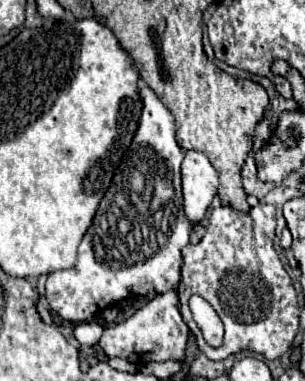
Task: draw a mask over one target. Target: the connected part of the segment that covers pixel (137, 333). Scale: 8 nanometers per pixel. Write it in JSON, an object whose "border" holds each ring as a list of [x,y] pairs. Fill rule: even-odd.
{"border":[[[177,292],[157,294],[151,302],[139,308],[131,318],[121,324],[109,326],[103,330],[99,346],[107,354],[107,358],[125,358],[133,364],[147,364],[147,362],[165,362],[171,358],[185,358],[185,344],[187,344],[189,328],[181,318],[179,312],[179,298]]]}

